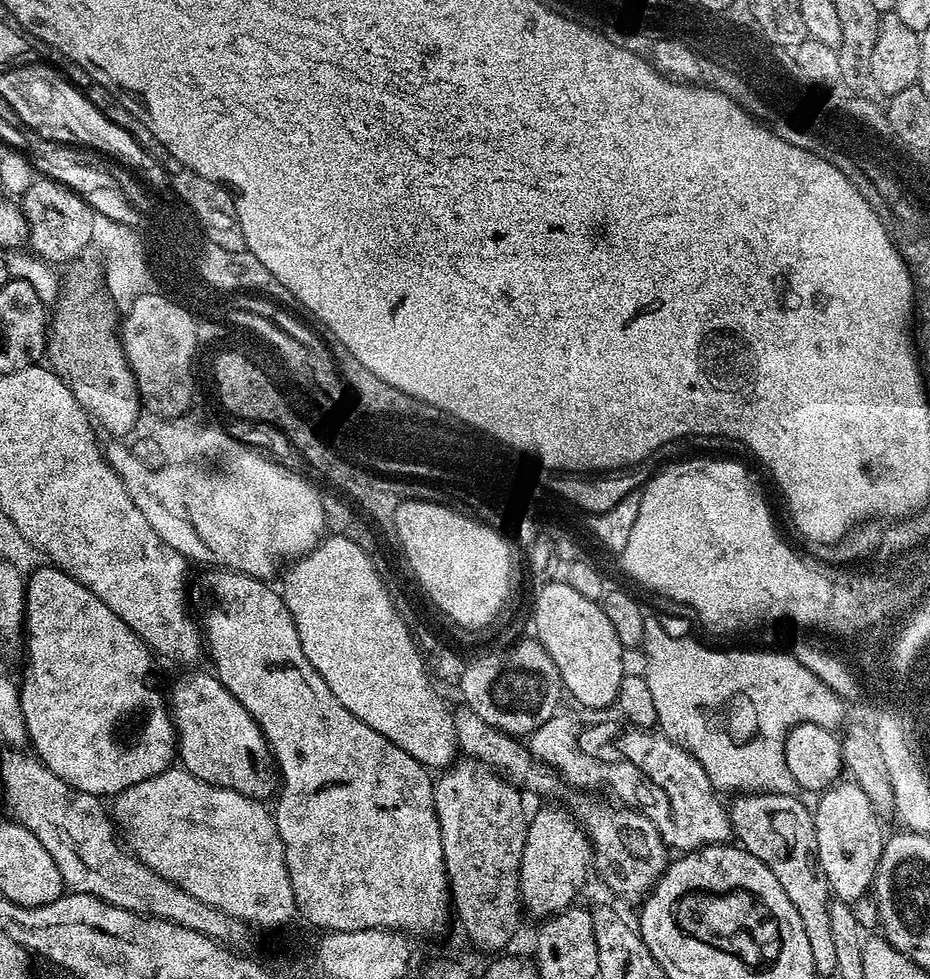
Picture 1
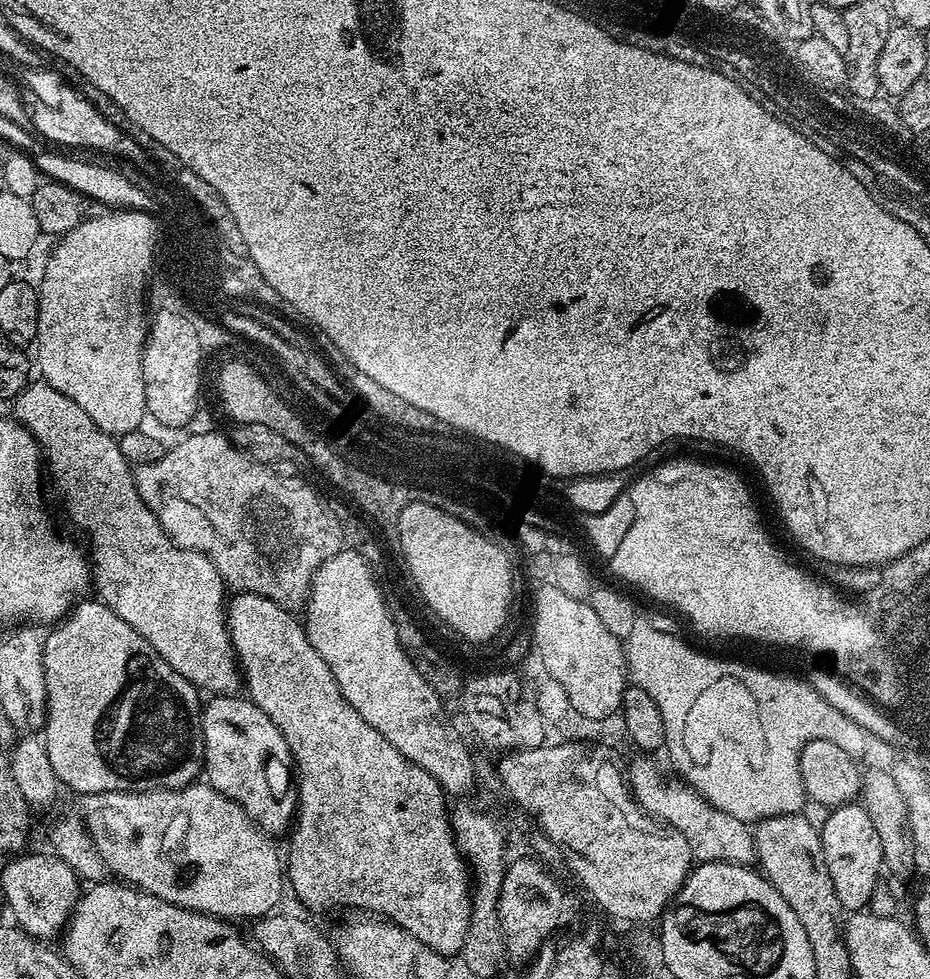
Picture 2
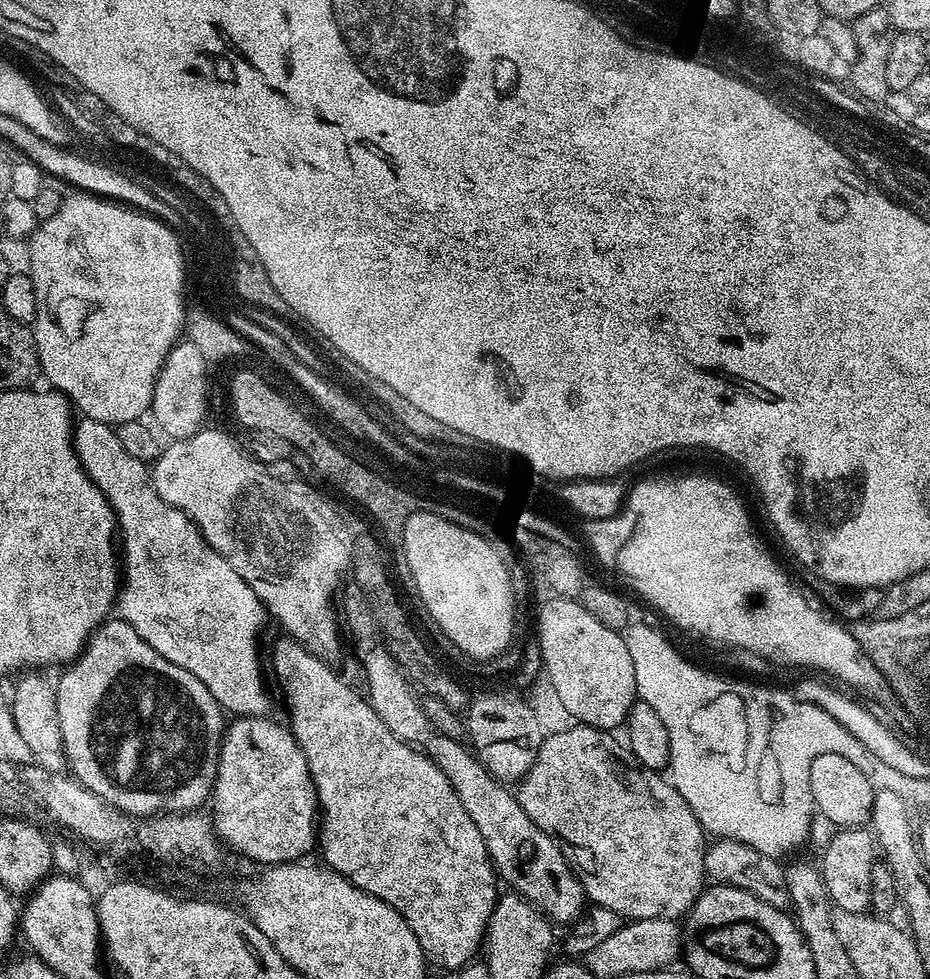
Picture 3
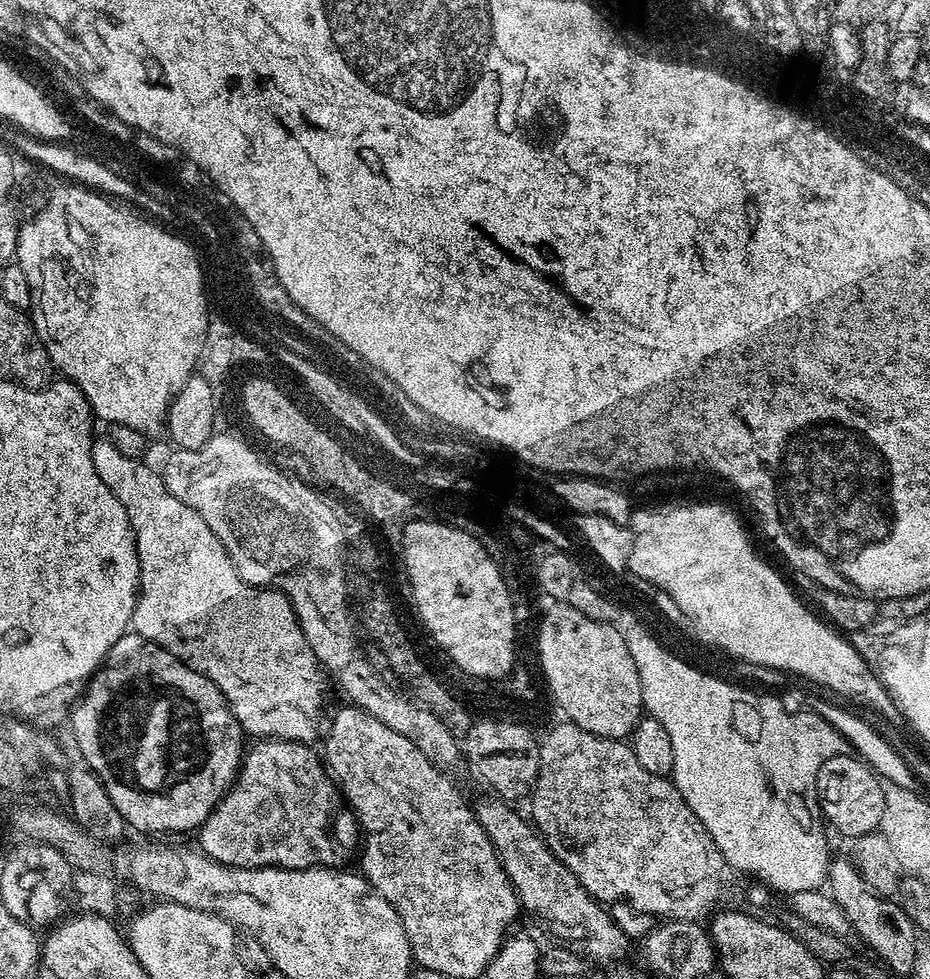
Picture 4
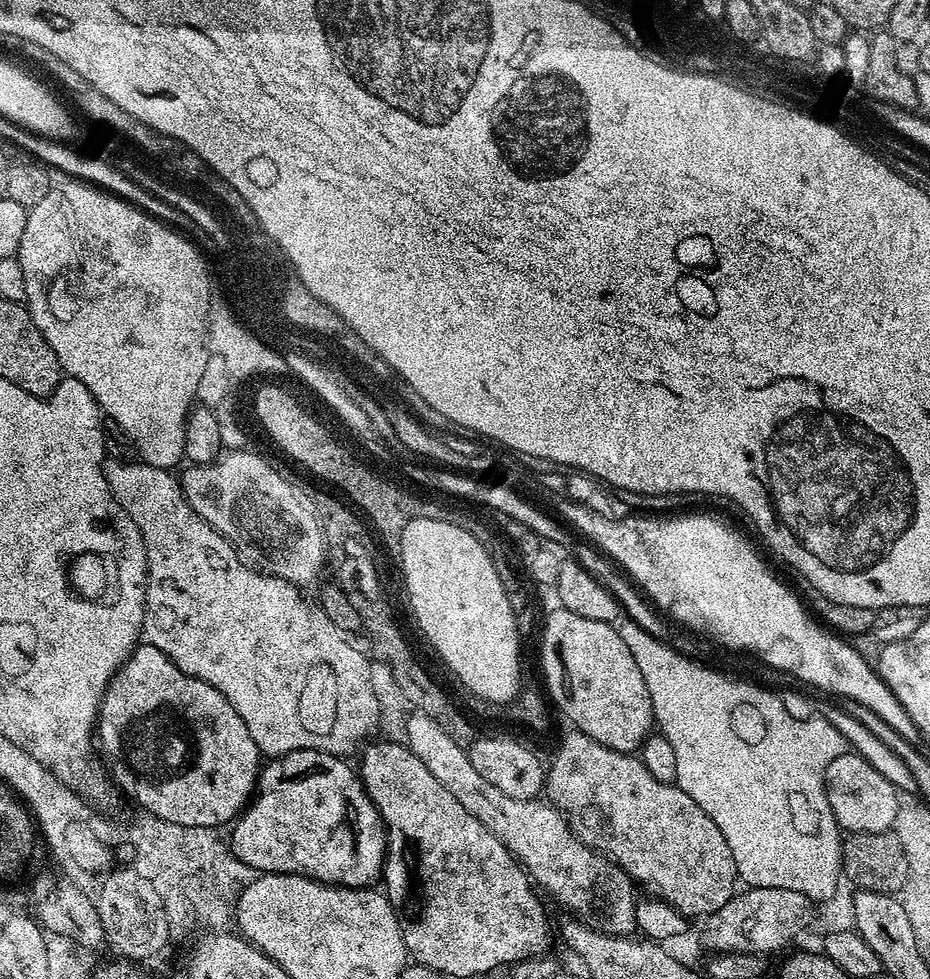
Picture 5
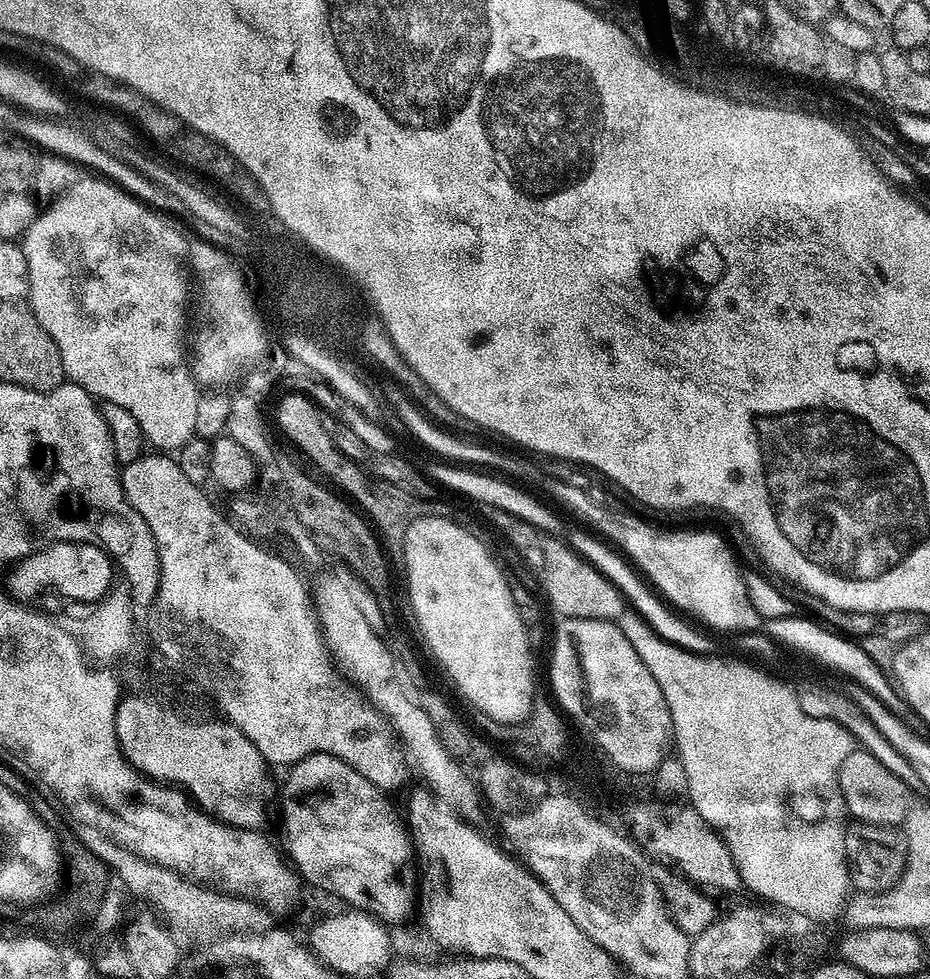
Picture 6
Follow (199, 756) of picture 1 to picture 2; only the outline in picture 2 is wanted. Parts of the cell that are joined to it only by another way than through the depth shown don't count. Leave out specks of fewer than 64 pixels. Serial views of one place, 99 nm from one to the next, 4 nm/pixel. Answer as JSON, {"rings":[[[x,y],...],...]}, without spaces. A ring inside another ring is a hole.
{"rings":[[[216,694],[209,700],[200,718],[204,727],[202,772],[207,783],[240,806],[263,832],[287,833],[294,823],[297,802],[292,755],[282,730],[243,695]]]}

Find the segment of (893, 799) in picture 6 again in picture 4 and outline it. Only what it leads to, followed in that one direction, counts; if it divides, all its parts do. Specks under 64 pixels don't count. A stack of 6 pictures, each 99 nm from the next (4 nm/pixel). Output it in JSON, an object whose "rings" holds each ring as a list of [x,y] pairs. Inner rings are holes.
{"rings":[[[853,754],[830,758],[815,772],[816,793],[821,813],[829,825],[832,824],[844,836],[857,838],[881,827],[883,818],[883,786],[880,776],[860,758]]]}

